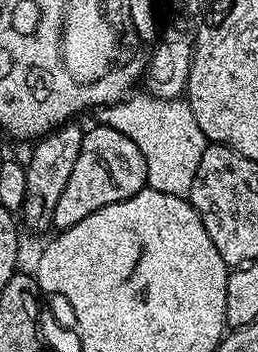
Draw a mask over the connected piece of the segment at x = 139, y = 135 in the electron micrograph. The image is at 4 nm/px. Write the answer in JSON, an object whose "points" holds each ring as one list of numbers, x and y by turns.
{"points":[[135,92,115,105,102,106,97,110,97,120,120,131,120,135,128,135,128,139,140,147,149,188,164,191,164,195,189,198,192,179,196,179,196,167,200,167,200,155,204,155,208,144,204,131,200,131,196,115,192,115,192,107,185,99,166,101,150,96,149,92,141,92]]}

